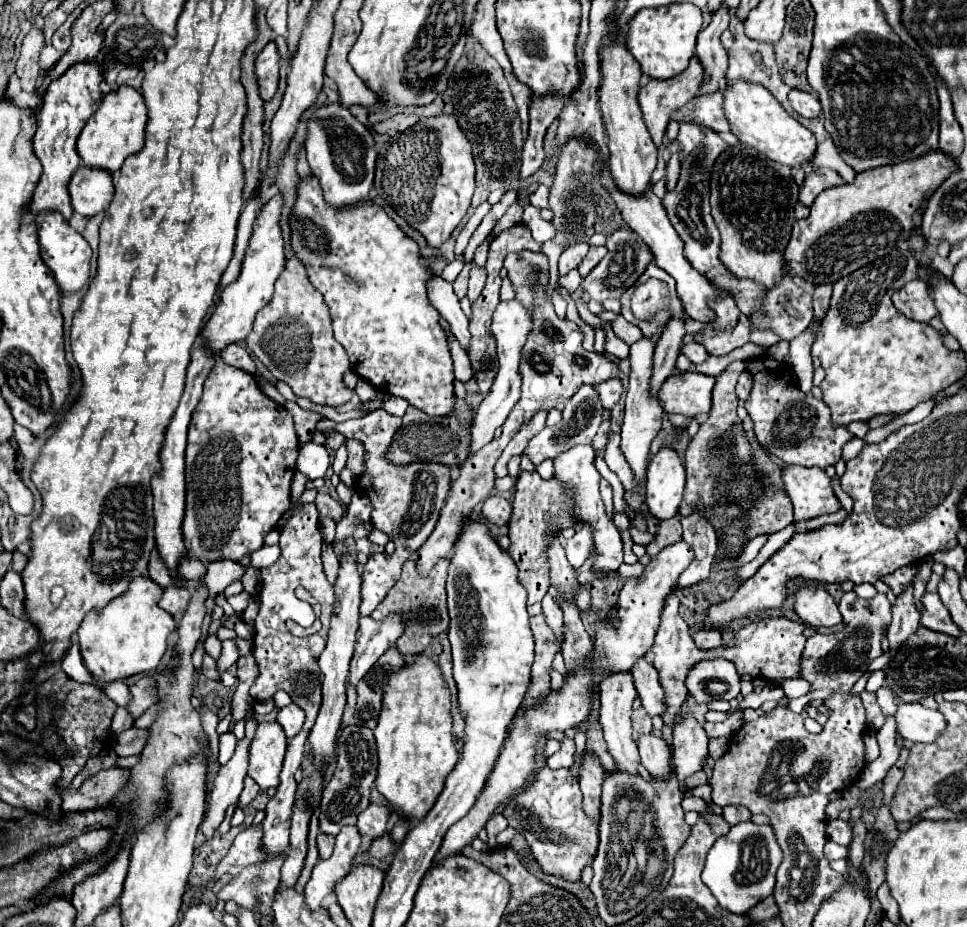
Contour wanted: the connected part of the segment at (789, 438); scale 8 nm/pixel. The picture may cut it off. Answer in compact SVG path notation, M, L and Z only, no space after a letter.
M760 355L748 361L748 373L752 375L752 391L746 399L746 411L754 421L754 433L758 443L772 455L784 459L788 465L820 467L826 469L840 461L844 443L854 439L846 427L832 429L830 411L824 401L812 393L800 391L796 385L790 365L776 361L768 355Z

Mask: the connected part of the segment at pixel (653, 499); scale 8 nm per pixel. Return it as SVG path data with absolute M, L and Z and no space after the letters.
M660 449L646 469L646 507L660 521L678 515L686 471L672 449Z

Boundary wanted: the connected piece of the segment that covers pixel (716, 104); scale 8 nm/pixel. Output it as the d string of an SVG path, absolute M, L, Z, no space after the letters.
M714 91L710 95L698 95L692 101L688 101L686 105L682 105L680 109L676 109L672 119L676 123L698 123L716 133L730 131L728 121L724 117L722 101L724 101L724 97L720 91Z

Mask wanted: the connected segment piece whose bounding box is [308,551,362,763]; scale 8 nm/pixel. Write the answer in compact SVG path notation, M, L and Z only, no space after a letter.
M342 551L340 553L340 569L334 581L334 595L336 595L336 605L332 611L332 619L330 619L330 635L328 635L328 643L326 649L322 651L318 665L324 673L324 683L322 683L322 707L318 713L318 719L310 731L308 737L308 749L316 759L322 759L326 763L332 763L332 759L336 757L334 753L334 739L340 727L340 719L344 713L344 705L346 705L346 679L348 679L348 667L350 667L350 659L354 653L354 643L356 643L356 631L358 631L358 607L360 607L360 571L358 571L358 563L352 557L350 551Z

